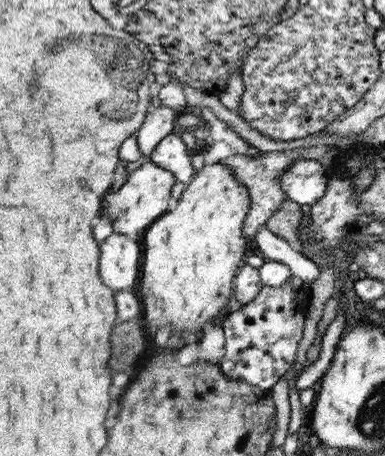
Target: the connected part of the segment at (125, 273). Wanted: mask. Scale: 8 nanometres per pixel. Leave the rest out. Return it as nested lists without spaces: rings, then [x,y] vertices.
[[[116,234],[102,242],[100,273],[104,283],[119,290],[133,289],[142,279],[144,266],[144,239]]]

